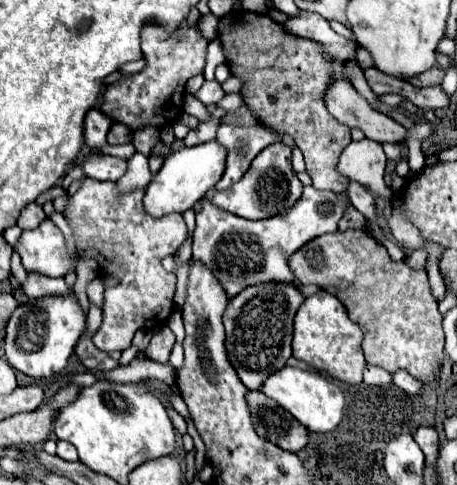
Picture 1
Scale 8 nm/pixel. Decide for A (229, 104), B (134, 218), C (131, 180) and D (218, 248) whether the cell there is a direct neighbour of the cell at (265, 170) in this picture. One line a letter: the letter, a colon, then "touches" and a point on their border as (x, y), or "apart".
A: apart
B: apart
C: apart
D: touches (252, 219)

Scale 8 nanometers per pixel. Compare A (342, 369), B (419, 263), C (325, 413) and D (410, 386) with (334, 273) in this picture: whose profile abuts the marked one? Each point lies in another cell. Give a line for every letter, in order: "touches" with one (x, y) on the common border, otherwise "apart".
A: touches (350, 318)
B: touches (412, 267)
C: apart
D: touches (409, 373)

